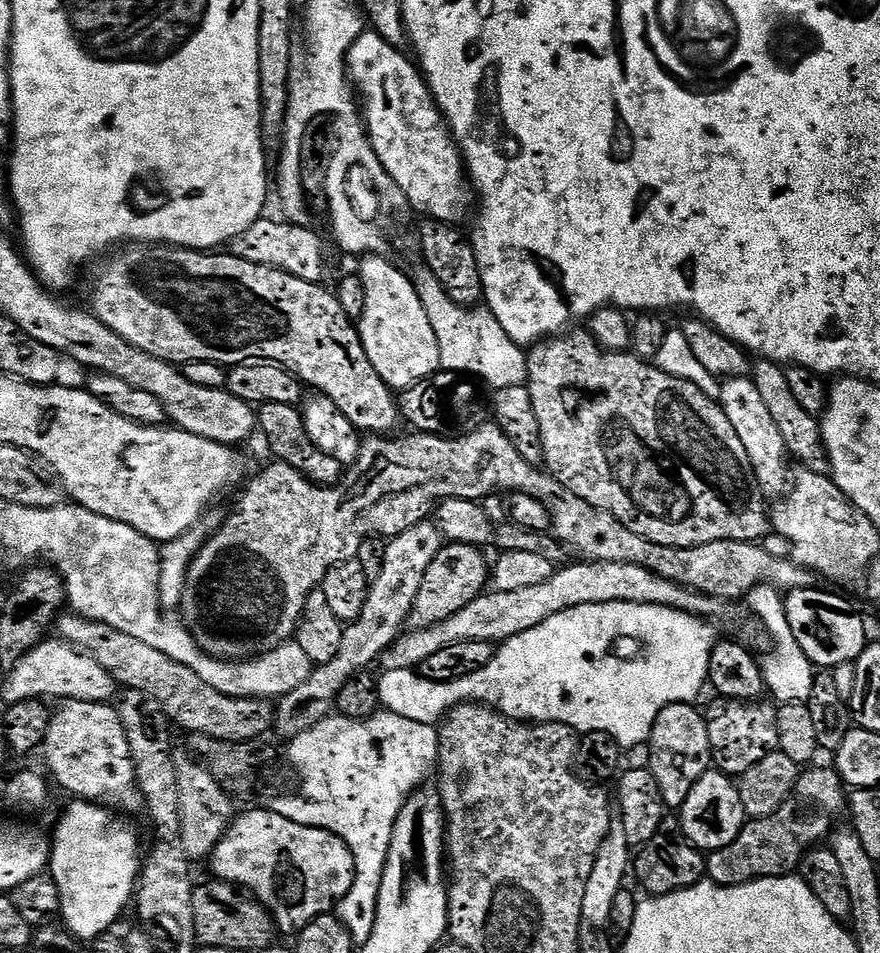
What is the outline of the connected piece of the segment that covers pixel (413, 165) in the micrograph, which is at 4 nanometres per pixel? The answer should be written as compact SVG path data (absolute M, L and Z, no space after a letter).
M366 30L348 51L349 81L358 89L359 95L360 92L364 95L362 120L366 125L367 138L385 167L386 174L406 194L412 212L425 212L423 215L433 220L460 222L467 214L468 207L474 204L474 189L468 179L464 158L443 112L436 107L436 99L432 97L421 69L413 61L412 65L396 48L399 47L393 41L383 40L374 30Z

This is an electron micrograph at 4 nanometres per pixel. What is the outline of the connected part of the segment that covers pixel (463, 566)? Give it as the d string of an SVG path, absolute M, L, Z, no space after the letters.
M445 543L440 552L430 562L430 570L426 570L426 578L422 578L422 586L418 590L418 598L414 598L412 613L408 615L407 627L429 628L462 610L462 606L470 606L474 598L478 598L490 584L490 560L483 556L481 549L474 544Z

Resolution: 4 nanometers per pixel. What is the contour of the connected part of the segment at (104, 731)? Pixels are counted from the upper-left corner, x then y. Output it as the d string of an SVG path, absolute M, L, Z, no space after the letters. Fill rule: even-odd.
M70 700L59 705L60 708L51 713L49 722L48 722L48 733L44 735L44 743L42 745L42 753L48 759L48 768L52 771L51 779L61 784L66 791L72 795L72 798L79 798L89 802L95 802L101 806L107 806L112 810L121 810L120 808L125 808L126 811L132 812L137 807L141 807L142 801L140 798L140 790L136 787L136 768L132 764L132 751L130 750L130 742L126 738L126 730L122 726L120 721L121 713L119 711L115 712L112 709L113 705L111 703L105 702L102 704L95 704L94 702L78 702L77 700Z

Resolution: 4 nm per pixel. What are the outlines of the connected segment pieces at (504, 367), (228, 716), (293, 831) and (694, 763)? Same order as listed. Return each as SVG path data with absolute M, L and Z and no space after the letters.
M421 270L414 276L414 283L422 298L422 306L426 306L426 318L430 318L430 326L434 326L434 338L438 338L443 371L465 373L484 381L492 390L527 385L528 358L525 349L515 344L506 330L502 330L498 318L494 318L487 307L454 302L438 278L427 270Z
M68 610L57 616L54 632L65 644L71 644L92 656L94 662L102 666L102 670L111 674L117 685L124 687L125 684L160 704L159 711L173 725L181 724L188 732L213 736L216 740L252 742L248 740L262 735L267 728L269 731L273 723L274 708L271 703L260 698L222 694L214 690L214 686L202 682L202 678L194 674L194 670L174 662L166 654L162 654L162 650L154 650L154 646L146 646L146 642L138 642L138 638L130 638L130 634L122 634L122 630L114 626L88 620L85 616L77 616L75 612Z
M256 808L253 812L244 812L235 817L223 838L213 850L210 857L211 875L217 880L233 885L251 896L261 908L265 908L272 916L272 922L281 933L300 933L311 920L331 913L332 903L340 900L352 884L357 883L358 867L354 854L348 849L348 843L332 832L310 826L298 826L298 822L290 822L277 812L265 808Z
M695 703L671 704L658 714L652 727L652 737L648 739L647 767L654 774L654 782L658 782L658 790L664 799L664 807L678 810L690 798L690 790L694 790L694 782L702 778L713 767L710 750L710 730L705 713L696 709Z

